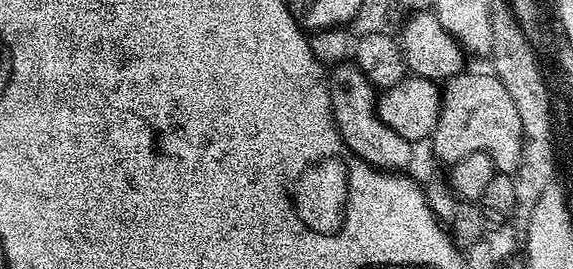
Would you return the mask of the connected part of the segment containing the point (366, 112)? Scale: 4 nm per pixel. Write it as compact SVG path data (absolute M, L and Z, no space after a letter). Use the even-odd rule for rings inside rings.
M352 62L336 64L328 72L329 92L333 120L341 134L341 140L347 145L352 155L358 155L364 163L369 163L379 171L401 173L413 159L414 144L408 143L393 129L387 129L377 115L378 92L363 77L361 70Z

